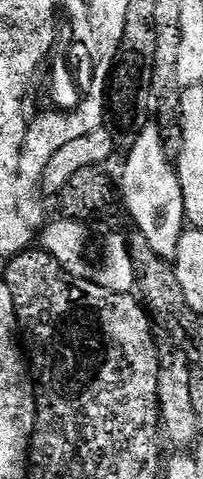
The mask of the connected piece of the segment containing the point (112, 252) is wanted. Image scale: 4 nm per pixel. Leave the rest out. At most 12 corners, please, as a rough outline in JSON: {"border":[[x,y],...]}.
{"border":[[56,218],[39,247],[67,272],[111,292],[137,287],[125,237],[108,236],[100,264],[88,261],[88,232]]}

